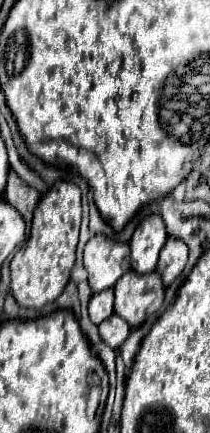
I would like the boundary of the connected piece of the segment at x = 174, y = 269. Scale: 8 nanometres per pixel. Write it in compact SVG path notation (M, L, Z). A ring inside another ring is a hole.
M169 238L161 250L157 270L163 278L163 284L169 286L185 268L187 264L187 244L177 238Z

